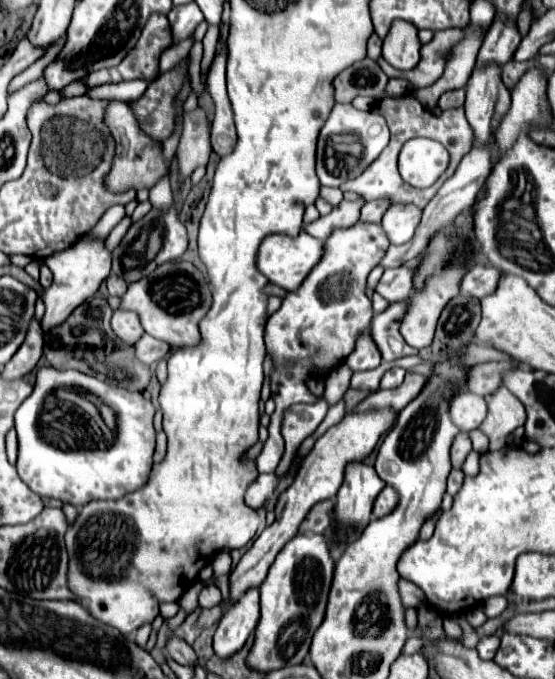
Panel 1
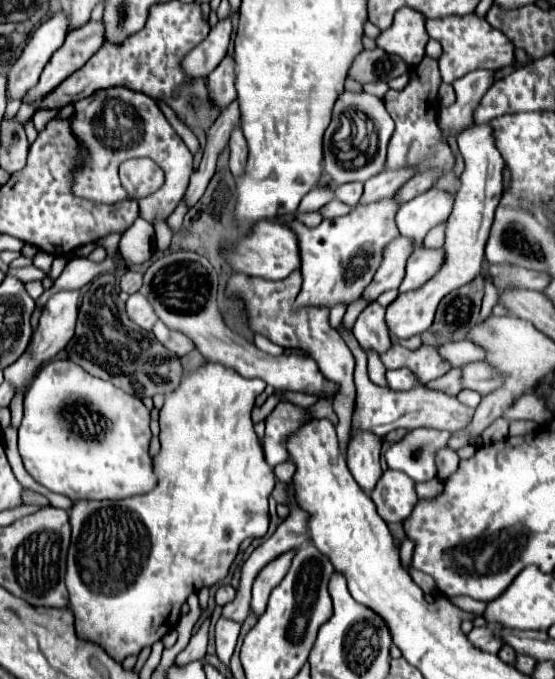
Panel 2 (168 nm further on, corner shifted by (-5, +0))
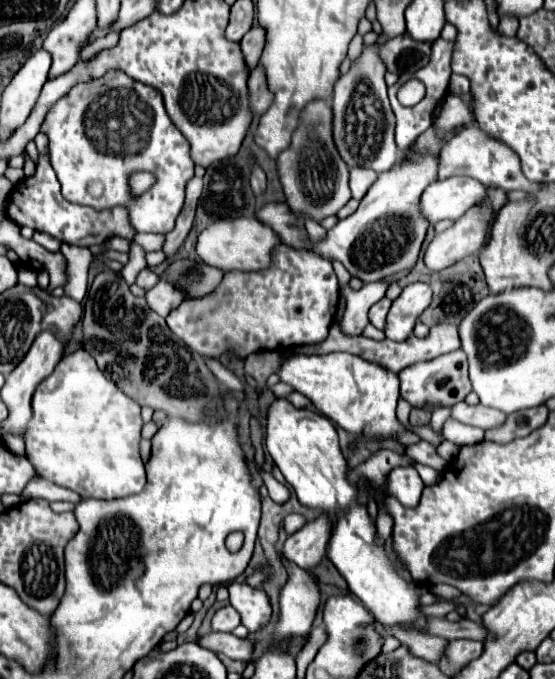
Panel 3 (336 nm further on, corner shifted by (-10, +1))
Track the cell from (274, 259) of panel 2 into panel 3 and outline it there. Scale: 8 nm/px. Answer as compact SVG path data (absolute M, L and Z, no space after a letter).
M236 218L236 220L218 220L206 226L196 238L196 254L204 264L220 268L222 272L228 270L260 270L270 264L270 252L280 240L276 234L260 224L256 218Z

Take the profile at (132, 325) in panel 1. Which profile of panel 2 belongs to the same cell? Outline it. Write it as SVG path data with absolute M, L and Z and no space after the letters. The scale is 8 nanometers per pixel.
M133 293L127 299L127 317L145 331L151 331L151 327L157 321L157 315L153 313L153 307L149 305L149 301L141 293Z

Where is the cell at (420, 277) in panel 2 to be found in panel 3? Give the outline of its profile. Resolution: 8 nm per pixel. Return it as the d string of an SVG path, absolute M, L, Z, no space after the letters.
M488 204L484 212L476 212L476 206L472 206L448 230L434 236L424 254L426 266L430 270L442 270L468 254L476 254L484 246L490 220L492 204Z

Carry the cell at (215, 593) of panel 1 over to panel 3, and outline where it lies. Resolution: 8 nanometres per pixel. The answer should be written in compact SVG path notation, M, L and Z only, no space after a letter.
M230 582L228 590L230 590L230 604L236 608L236 612L242 618L242 624L252 634L262 630L270 622L272 606L270 606L268 594L262 588Z

